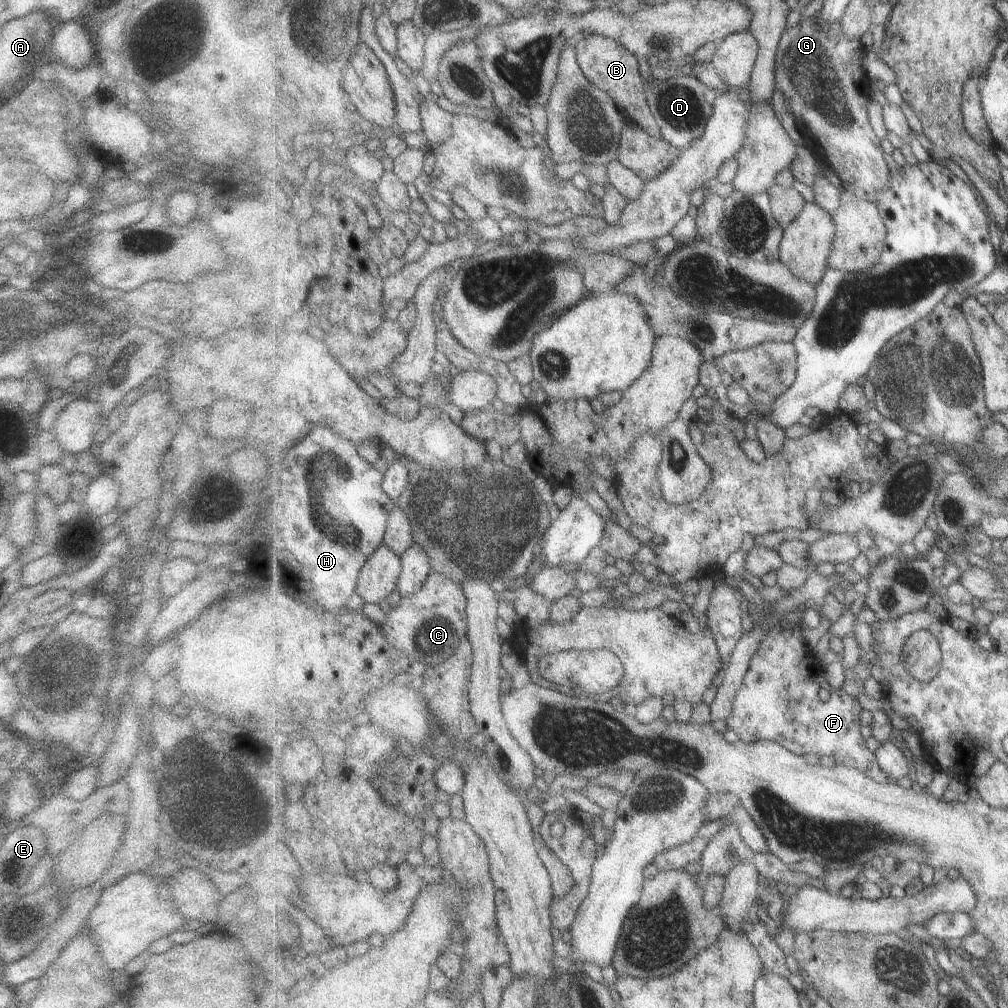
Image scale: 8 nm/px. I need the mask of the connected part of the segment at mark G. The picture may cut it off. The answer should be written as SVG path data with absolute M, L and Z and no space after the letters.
M818 12L803 19L783 33L776 62L776 86L781 90L783 98L789 99L794 125L799 126L807 149L817 158L823 158L825 165L841 180L843 189L875 203L878 194L890 182L891 170L887 166L885 152L879 144L881 139L873 132L867 116L869 90L873 80L864 69L863 44L859 37L851 38L843 34L840 20L834 22L828 29L822 29L815 18L817 14Z

